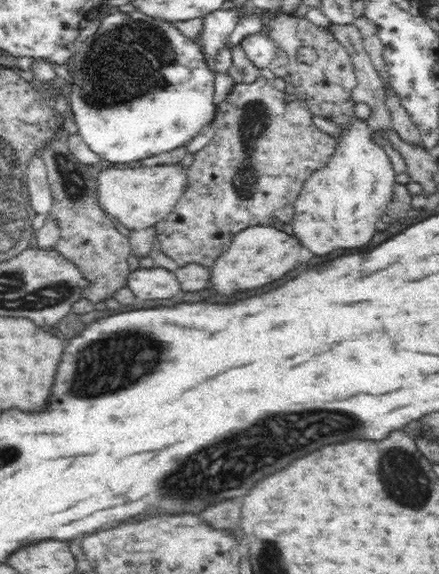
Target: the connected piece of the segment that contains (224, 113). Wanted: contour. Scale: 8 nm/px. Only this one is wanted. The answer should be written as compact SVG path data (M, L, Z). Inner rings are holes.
M259 77L252 83L236 83L232 86L231 92L228 94L225 101L216 106L214 116L214 138L206 148L196 152L193 156L193 161L186 169L187 181L185 182L185 190L181 192L177 204L173 206L170 214L165 216L165 222L161 224L161 232L157 232L156 238L160 240L160 248L167 254L171 260L174 260L179 267L185 266L187 263L195 262L212 267L213 262L229 248L230 241L237 232L241 229L249 228L251 225L272 224L272 221L277 218L281 223L290 223L293 220L294 200L297 200L299 192L301 192L303 184L312 176L315 169L321 168L325 162L329 160L330 153L333 152L334 138L333 135L328 135L319 130L313 123L310 109L305 102L301 100L285 100L285 91L279 91L273 87L272 80Z

